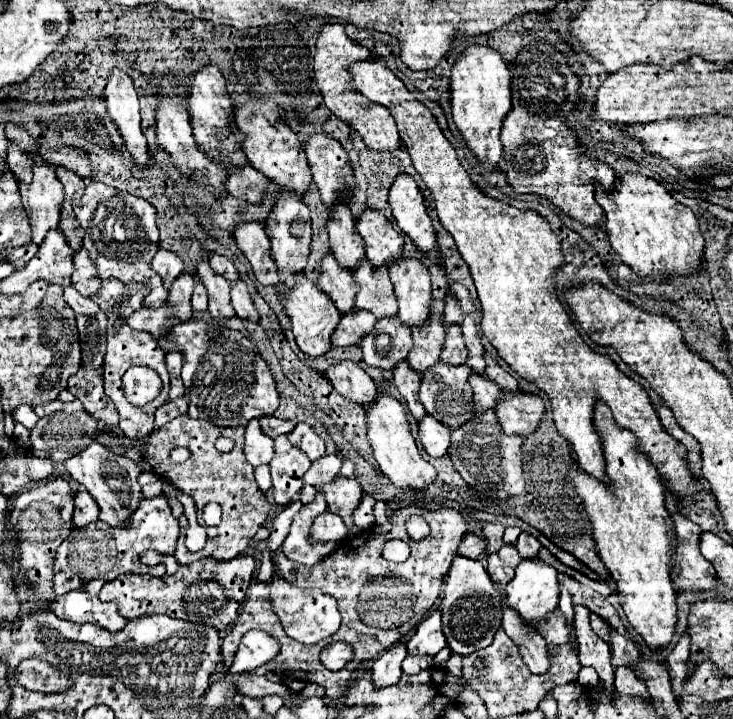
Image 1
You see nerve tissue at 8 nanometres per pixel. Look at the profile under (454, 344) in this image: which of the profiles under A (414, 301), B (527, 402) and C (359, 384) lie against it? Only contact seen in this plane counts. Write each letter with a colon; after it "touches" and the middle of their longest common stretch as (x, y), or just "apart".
A: apart
B: apart
C: apart

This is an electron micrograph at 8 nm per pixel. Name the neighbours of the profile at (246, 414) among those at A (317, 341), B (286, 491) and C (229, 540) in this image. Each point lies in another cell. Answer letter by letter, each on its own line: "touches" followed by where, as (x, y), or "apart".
A: apart
B: apart
C: touches (213, 423)

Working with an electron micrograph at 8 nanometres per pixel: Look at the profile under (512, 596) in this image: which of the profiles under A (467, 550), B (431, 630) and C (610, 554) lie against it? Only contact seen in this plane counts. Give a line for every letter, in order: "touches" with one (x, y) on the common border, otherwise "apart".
A: apart
B: apart
C: apart

